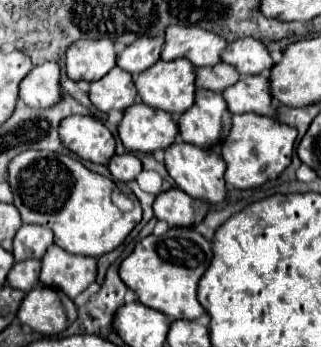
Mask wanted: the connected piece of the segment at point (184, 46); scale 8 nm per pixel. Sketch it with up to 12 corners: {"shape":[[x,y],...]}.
{"shape":[[168,26],[160,58],[214,66],[226,40],[194,26]]}

